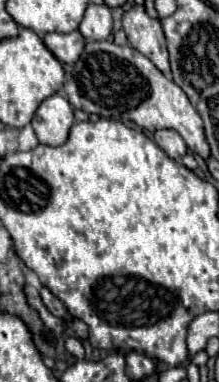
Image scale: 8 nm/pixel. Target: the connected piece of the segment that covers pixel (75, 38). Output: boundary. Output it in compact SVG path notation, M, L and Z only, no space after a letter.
M73 30L67 34L59 34L59 32L43 34L41 38L43 38L45 46L49 48L49 52L59 62L65 62L65 64L75 64L75 60L83 52L83 44L85 44L85 38L81 36L79 30Z

